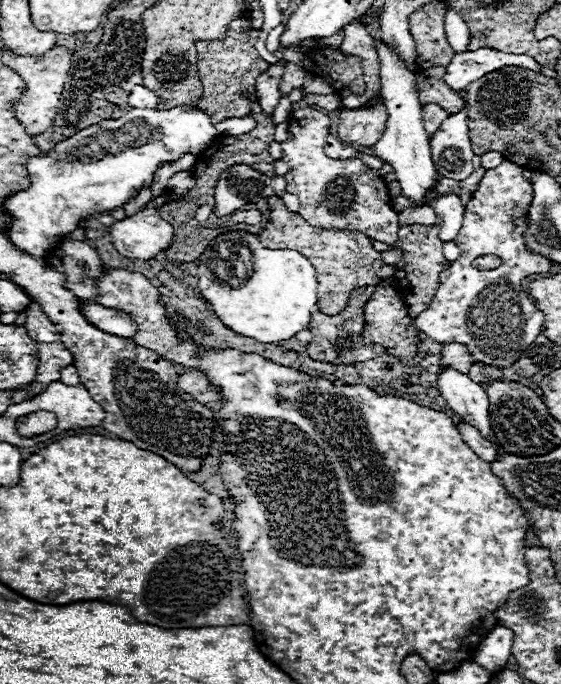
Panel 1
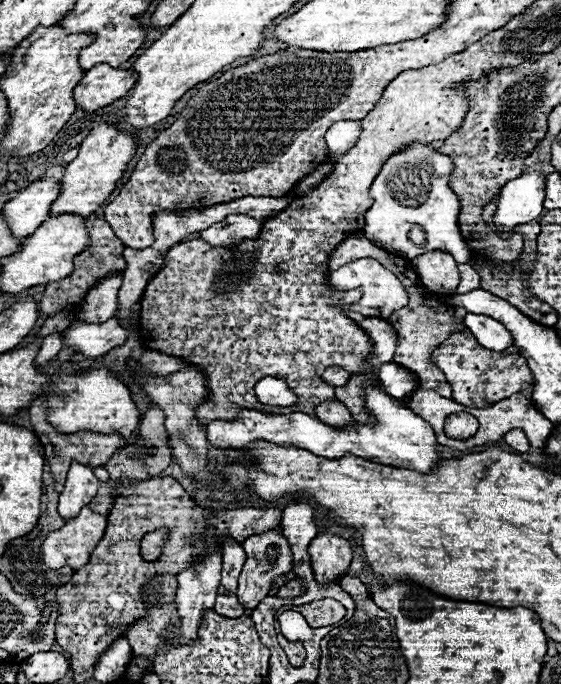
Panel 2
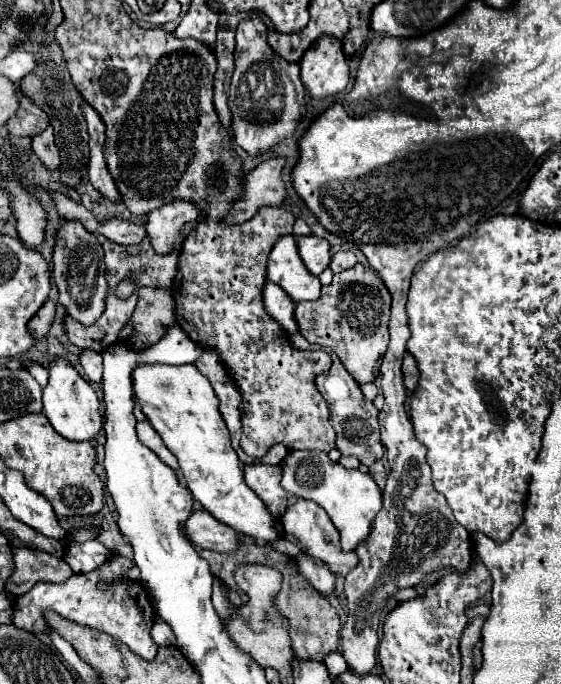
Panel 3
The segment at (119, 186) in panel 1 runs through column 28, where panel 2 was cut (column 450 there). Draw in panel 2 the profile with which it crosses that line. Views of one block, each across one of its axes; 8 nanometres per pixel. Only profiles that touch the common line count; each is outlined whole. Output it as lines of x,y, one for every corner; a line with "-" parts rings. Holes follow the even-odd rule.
412,142
404,146
400,152
392,154
368,190
374,204
366,212
364,236
370,242
376,244
380,242
384,250
392,250
394,254
400,254
402,258
408,260
416,258
418,254
426,254
428,250
444,250
452,254
458,264
466,264
470,260
470,248
464,242
464,236
460,234
458,228
458,210
460,210
458,196
448,186
448,178
452,172
454,172
452,160
446,154
440,154
436,148
422,142

